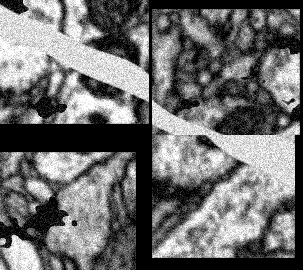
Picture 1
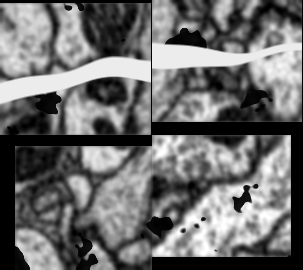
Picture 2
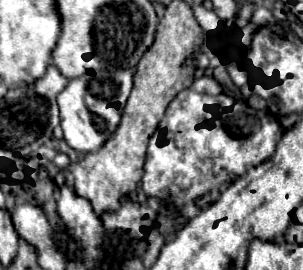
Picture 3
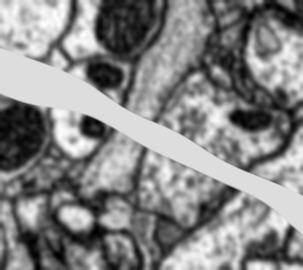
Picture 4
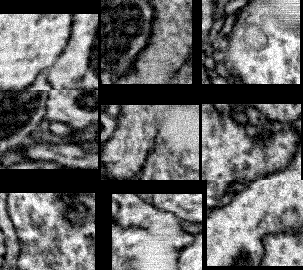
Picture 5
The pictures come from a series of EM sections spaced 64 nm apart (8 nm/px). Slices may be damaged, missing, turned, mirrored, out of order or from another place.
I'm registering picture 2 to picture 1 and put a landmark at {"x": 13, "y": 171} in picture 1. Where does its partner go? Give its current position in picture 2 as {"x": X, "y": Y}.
{"x": 58, "y": 164}

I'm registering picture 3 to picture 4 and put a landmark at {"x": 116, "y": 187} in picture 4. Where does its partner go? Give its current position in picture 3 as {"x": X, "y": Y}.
{"x": 119, "y": 177}

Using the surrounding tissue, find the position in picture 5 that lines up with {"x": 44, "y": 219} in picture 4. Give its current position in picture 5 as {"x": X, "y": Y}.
{"x": 43, "y": 220}

